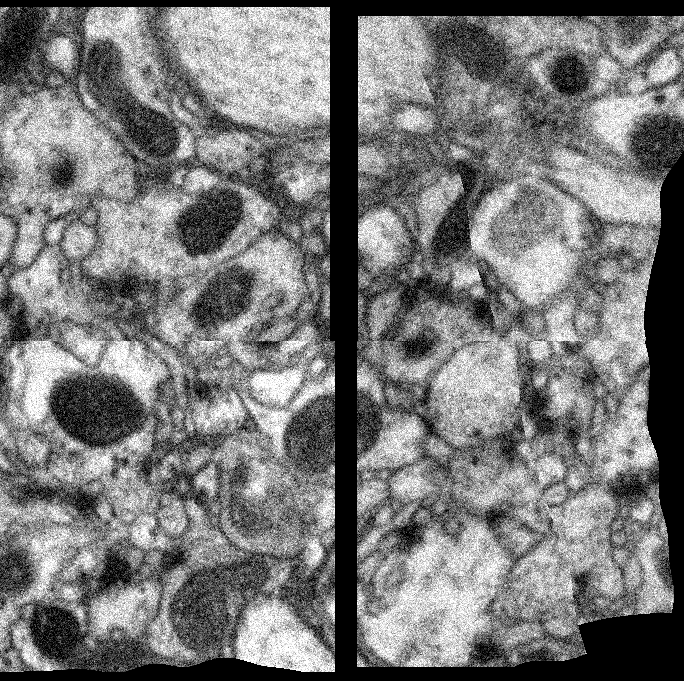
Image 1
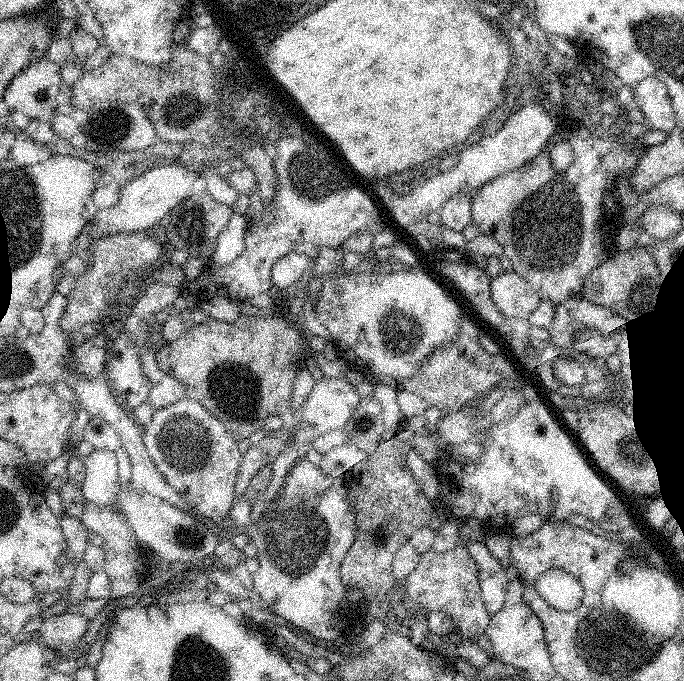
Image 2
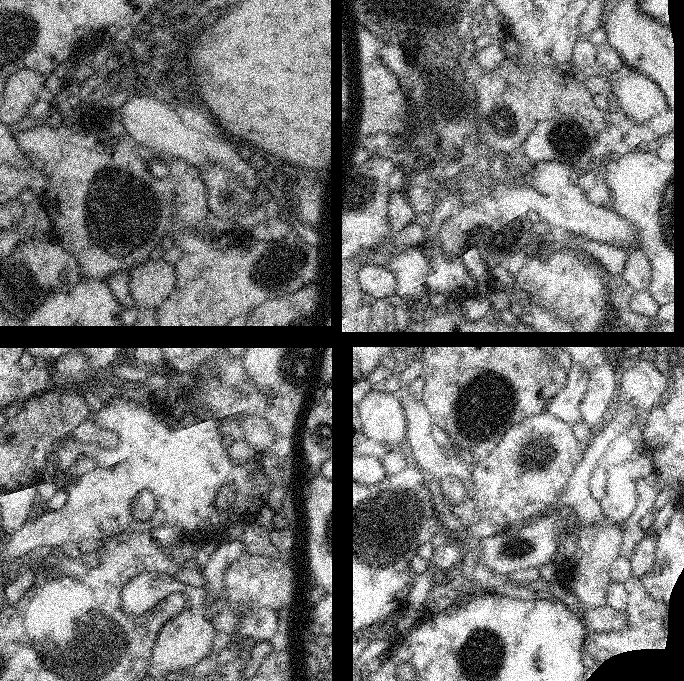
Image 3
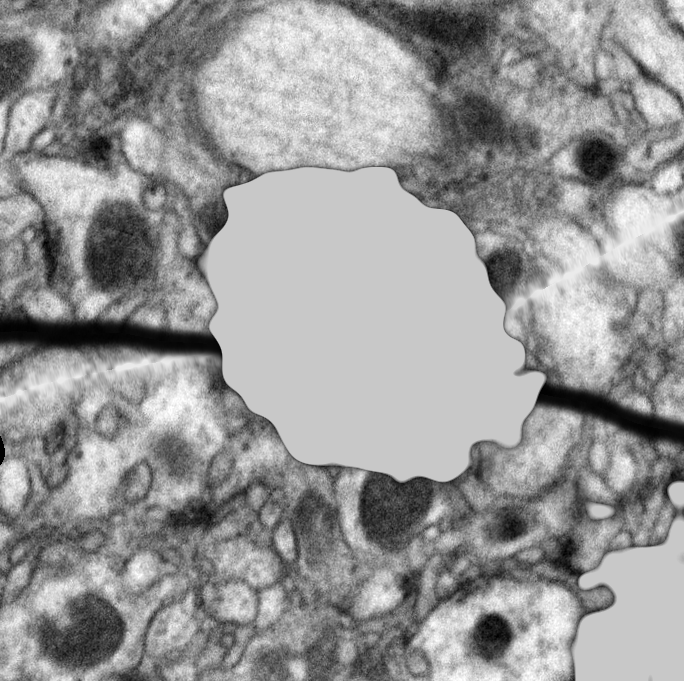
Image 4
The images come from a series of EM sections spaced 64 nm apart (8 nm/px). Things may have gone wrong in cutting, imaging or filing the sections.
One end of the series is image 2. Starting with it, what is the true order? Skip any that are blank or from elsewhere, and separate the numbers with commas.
2, 3, 4, 1

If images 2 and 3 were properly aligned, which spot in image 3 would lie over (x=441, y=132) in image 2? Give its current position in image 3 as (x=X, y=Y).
(x=250, y=125)

